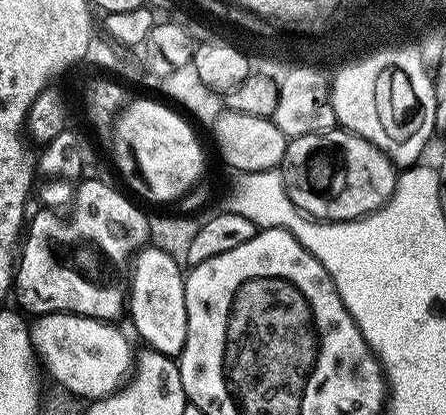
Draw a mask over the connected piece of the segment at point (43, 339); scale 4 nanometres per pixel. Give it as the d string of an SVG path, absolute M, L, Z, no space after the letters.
M47 313L32 322L33 348L38 356L43 355L52 375L66 388L64 390L68 394L80 399L110 397L130 380L135 369L133 345L125 338L124 331L117 327L116 324L94 317L80 317L77 313Z

